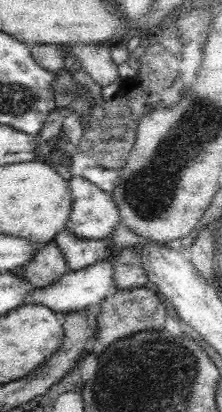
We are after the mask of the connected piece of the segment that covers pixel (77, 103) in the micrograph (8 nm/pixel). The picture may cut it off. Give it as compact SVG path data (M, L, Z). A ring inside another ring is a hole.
M58 70L53 75L49 87L53 93L55 109L66 107L68 113L78 117L80 122L96 108L96 102L90 96L90 88L76 82L68 71Z

